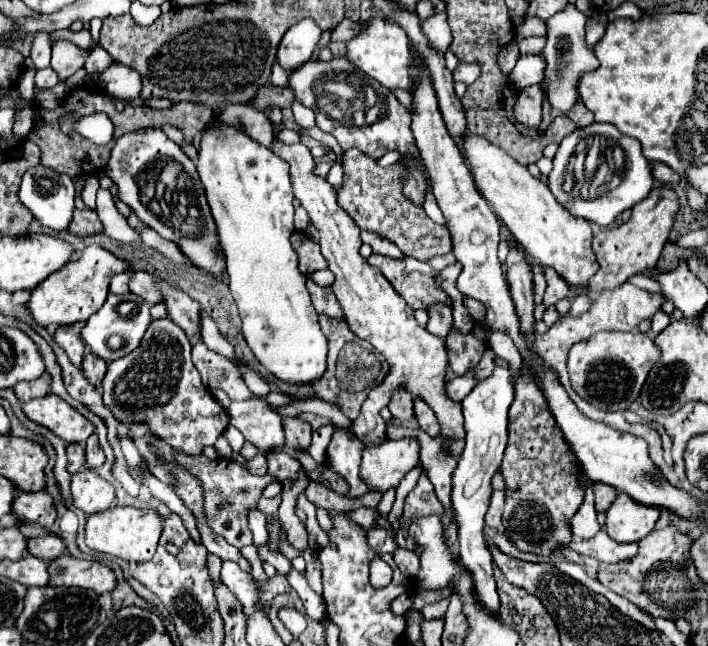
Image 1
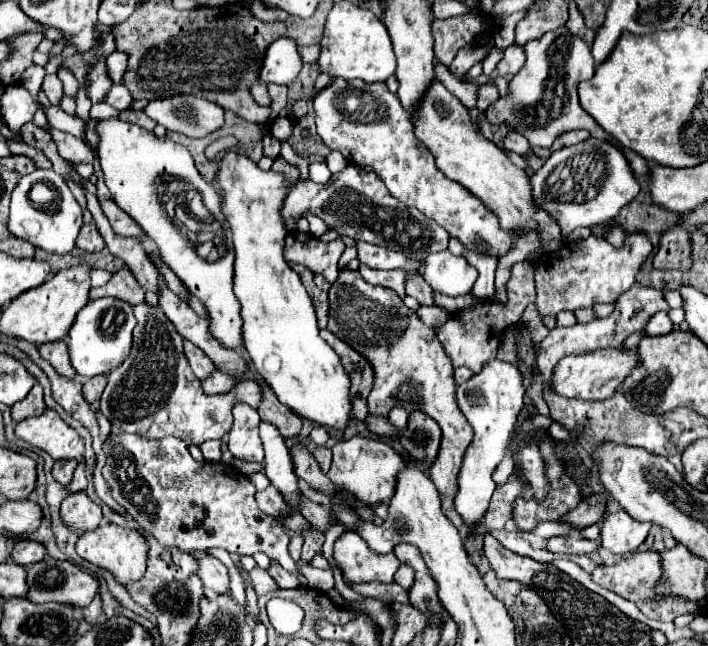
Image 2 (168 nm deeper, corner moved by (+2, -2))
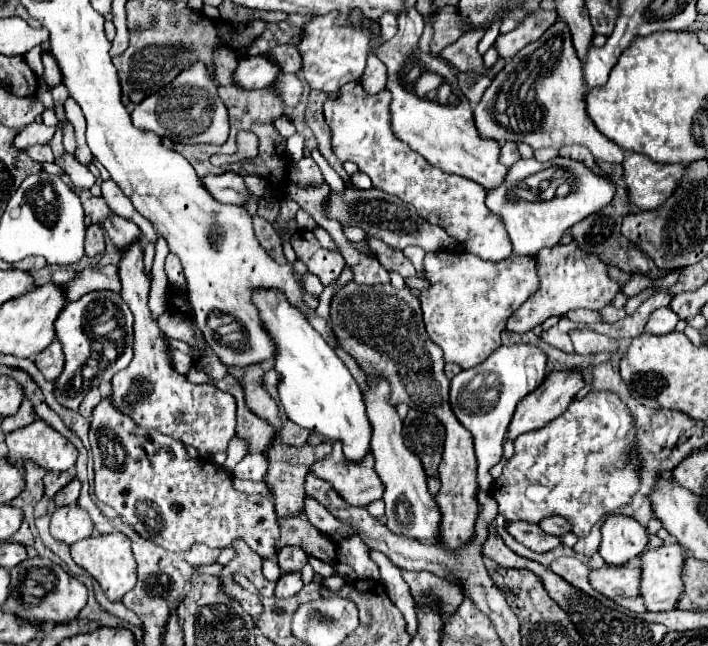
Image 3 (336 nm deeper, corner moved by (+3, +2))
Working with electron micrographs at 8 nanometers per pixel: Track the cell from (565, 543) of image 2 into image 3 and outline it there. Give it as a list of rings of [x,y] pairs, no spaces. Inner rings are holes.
[[[507,522],[507,532],[517,542],[521,542],[527,548],[531,548],[533,552],[549,552],[549,550],[561,546],[561,538],[559,536],[545,534],[537,524],[529,524],[529,522]]]

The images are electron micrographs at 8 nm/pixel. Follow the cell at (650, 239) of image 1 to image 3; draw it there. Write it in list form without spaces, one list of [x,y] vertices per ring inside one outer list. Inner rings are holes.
[[[561,244],[553,248],[543,248],[537,256],[537,274],[539,274],[539,290],[521,304],[507,322],[507,330],[511,332],[529,332],[549,316],[563,316],[573,308],[589,308],[599,310],[613,302],[615,294],[621,290],[619,282],[615,282],[607,274],[607,264],[593,254],[585,254],[577,244]]]

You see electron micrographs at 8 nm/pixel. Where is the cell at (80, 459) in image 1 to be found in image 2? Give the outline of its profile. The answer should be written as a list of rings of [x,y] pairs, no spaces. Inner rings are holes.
[[[58,460],[52,466],[52,476],[56,482],[60,482],[62,486],[68,486],[72,482],[72,474],[76,468],[76,460]]]

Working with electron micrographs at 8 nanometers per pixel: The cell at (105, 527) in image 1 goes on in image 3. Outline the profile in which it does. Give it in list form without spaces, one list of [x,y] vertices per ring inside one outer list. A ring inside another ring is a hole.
[[[121,532],[91,536],[91,538],[85,538],[83,542],[75,542],[71,546],[71,556],[101,584],[109,600],[121,600],[137,582],[137,562],[131,552],[131,542]]]

